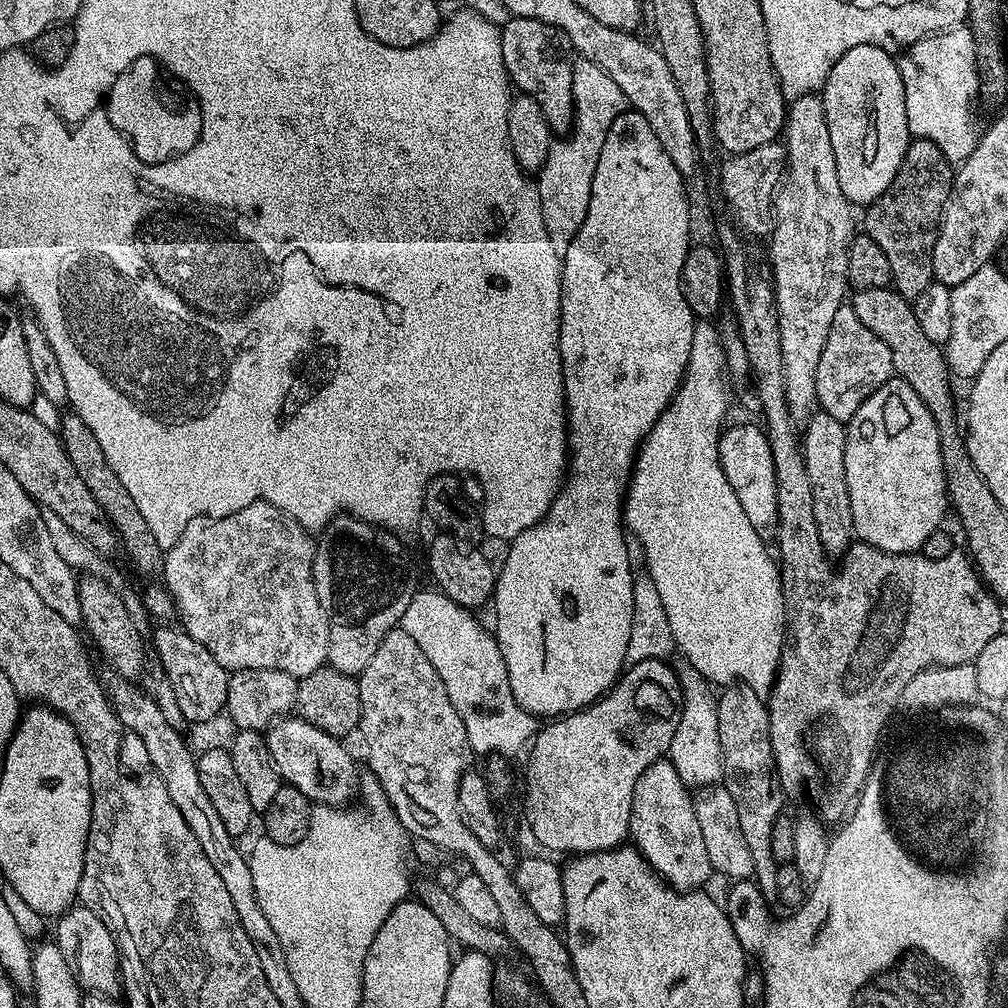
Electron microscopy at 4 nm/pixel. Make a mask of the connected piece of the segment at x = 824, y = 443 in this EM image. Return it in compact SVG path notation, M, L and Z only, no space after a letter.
M815 411L802 428L802 451L806 478L810 478L810 494L814 502L814 526L818 526L818 538L829 557L839 558L854 543L854 514L850 510L850 486L846 486L846 431L845 421L830 418L830 414Z

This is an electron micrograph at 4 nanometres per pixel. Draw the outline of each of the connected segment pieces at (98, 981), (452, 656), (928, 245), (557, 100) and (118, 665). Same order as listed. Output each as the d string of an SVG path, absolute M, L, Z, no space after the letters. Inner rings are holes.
M76 904L60 914L55 921L54 943L62 951L66 964L75 974L80 987L86 992L116 996L121 993L119 972L119 948L116 938L98 912L85 904ZM57 923L57 924L56 924Z
M417 590L412 595L410 606L406 606L406 614L402 614L399 627L406 630L406 634L410 634L410 638L414 638L414 642L418 642L418 647L422 650L422 654L426 654L426 658L430 658L430 666L434 666L434 670L438 670L438 678L442 678L442 686L446 686L446 694L450 694L450 702L454 702L454 710L458 710L458 718L462 718L462 726L466 726L466 738L468 739L469 749L473 753L476 752L480 758L487 757L489 754L511 757L511 752L516 752L520 747L527 745L529 741L536 736L538 732L538 720L531 712L525 710L520 703L514 698L514 690L510 690L510 678L506 674L506 662L502 658L502 650L498 646L495 635L491 631L488 632L475 620L473 613L469 609L462 607L458 602L454 602L445 592L439 590L431 590L432 592L424 592Z
M913 139L902 158L902 166L898 166L898 174L894 174L894 182L890 182L890 186L873 204L867 205L865 212L868 213L864 216L863 231L870 238L874 238L874 242L878 242L882 254L886 254L886 259L890 262L891 287L895 288L909 302L917 300L922 294L922 290L926 290L926 286L930 286L934 282L932 275L934 242L940 233L940 223L944 221L944 207L946 198L952 189L953 175L953 165L949 164L942 154L942 150L938 150L938 146L934 146L934 142Z
M508 18L500 28L502 62L517 93L534 98L553 133L568 134L576 118L574 106L574 49L562 30L530 18Z
M81 575L78 580L78 602L80 603L80 618L83 627L88 627L96 648L108 659L111 671L123 676L125 680L135 681L136 675L144 668L144 640L142 629L134 626L134 618L126 610L120 592L111 588L105 580L96 576Z

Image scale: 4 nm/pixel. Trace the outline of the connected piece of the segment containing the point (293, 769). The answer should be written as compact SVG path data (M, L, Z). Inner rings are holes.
M287 716L267 729L265 742L281 779L301 790L314 804L343 807L355 794L357 797L360 777L356 764L343 745L345 743L337 737L326 734L300 717Z

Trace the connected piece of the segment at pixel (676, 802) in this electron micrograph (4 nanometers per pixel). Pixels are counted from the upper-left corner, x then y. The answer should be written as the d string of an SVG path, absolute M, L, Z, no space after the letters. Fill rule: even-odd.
M661 758L647 766L634 786L629 820L630 840L668 887L675 888L677 892L690 892L703 889L713 870L706 855L702 830L698 826L693 793L688 793L689 785L681 769L676 769L669 760Z

